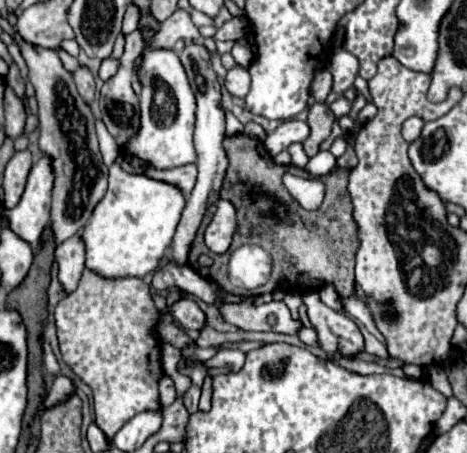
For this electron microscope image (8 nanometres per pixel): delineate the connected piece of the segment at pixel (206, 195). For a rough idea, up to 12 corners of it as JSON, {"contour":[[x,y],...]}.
{"contour":[[201,42],[179,60],[197,98],[197,184],[169,258],[187,264],[227,170],[221,86]]}

